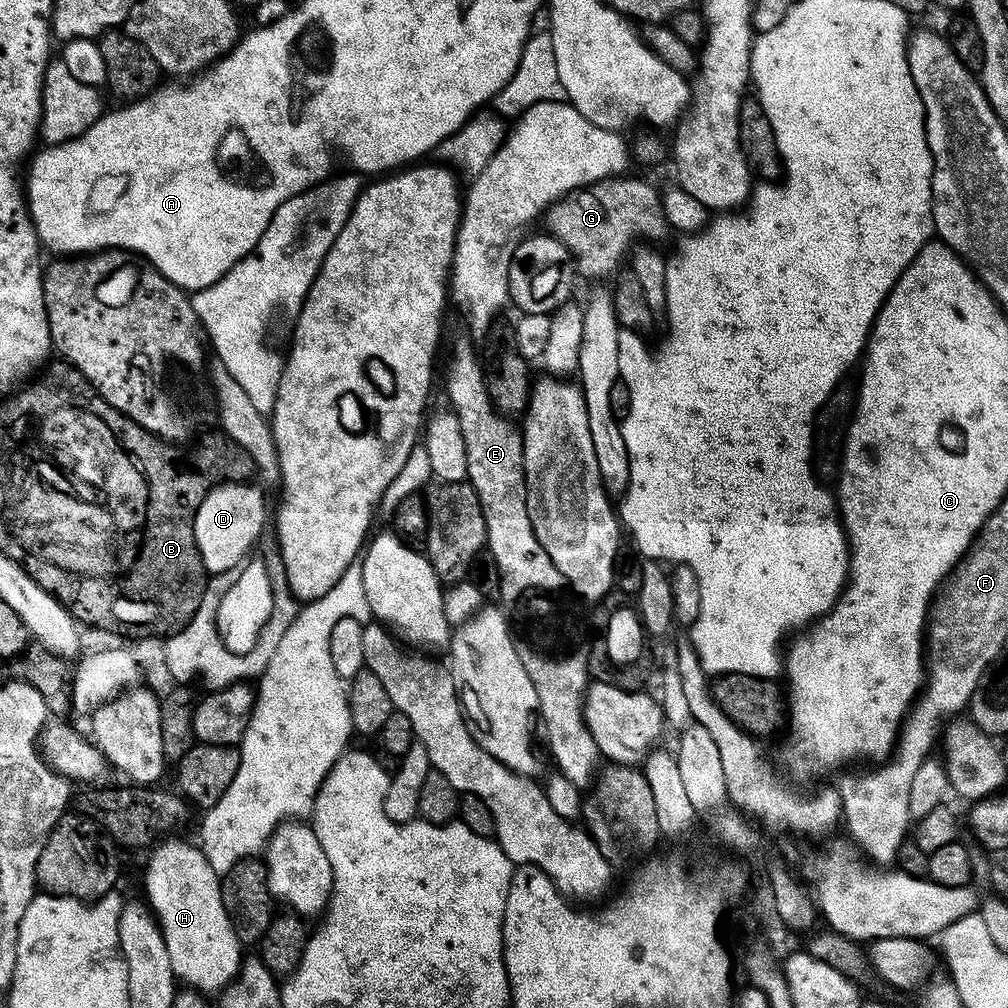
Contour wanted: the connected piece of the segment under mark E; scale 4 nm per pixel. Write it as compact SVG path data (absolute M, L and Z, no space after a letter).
M460 340L448 364L448 400L458 422L462 422L462 438L466 438L467 479L472 480L471 491L480 505L484 525L488 527L487 551L492 551L496 568L500 571L500 596L506 603L520 600L531 588L545 588L552 592L565 587L564 576L550 562L550 554L542 550L530 526L526 510L524 485L524 437L509 417L497 412L484 381L481 361L472 353L466 341Z

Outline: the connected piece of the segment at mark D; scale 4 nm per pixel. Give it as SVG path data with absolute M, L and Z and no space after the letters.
M245 482L218 484L204 493L194 518L194 538L205 573L215 574L231 568L240 568L245 557L253 551L260 532L266 527L263 491L265 492L265 489L255 483Z

